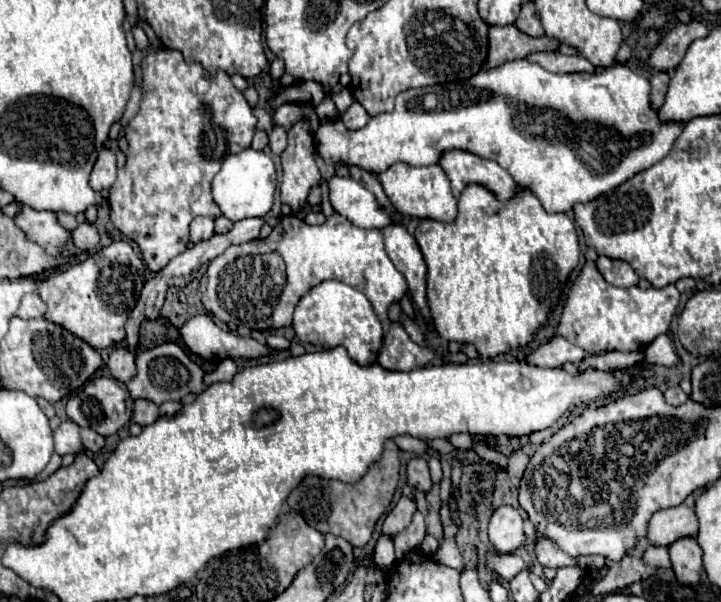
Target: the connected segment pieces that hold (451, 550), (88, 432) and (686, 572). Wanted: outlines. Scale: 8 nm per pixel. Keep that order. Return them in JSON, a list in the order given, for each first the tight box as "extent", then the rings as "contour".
[{"extent":[433,504,463,572],"contour":[[[447,504],[441,506],[441,522],[443,522],[443,530],[445,530],[445,536],[441,540],[439,550],[433,554],[433,560],[441,566],[459,566],[459,572],[463,570],[463,556],[461,552],[457,550],[455,546],[455,532],[457,532],[457,526],[451,522],[449,518],[449,508]]]},{"extent":[81,428,105,452],"contour":[[[81,428],[81,442],[83,442],[83,448],[85,450],[91,450],[91,452],[99,452],[105,444],[105,438],[99,436],[95,430],[91,428]]]},{"extent":[669,538,701,584],"contour":[[[681,538],[669,546],[673,572],[679,584],[699,584],[701,578],[701,548],[695,538]]]}]

